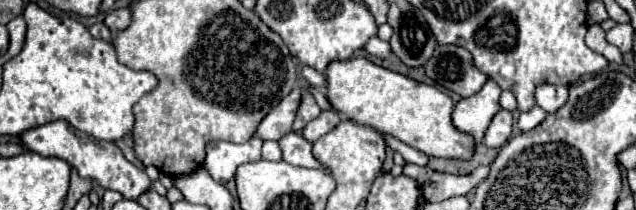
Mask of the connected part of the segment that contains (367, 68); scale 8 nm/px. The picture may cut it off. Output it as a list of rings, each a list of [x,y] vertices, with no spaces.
[[[366,58],[332,62],[326,70],[326,78],[326,96],[330,104],[342,114],[342,118],[390,134],[426,156],[454,160],[470,160],[474,156],[474,138],[466,132],[460,132],[452,124],[450,114],[454,102],[448,94],[440,92],[438,88],[420,84],[398,72],[376,66]]]

